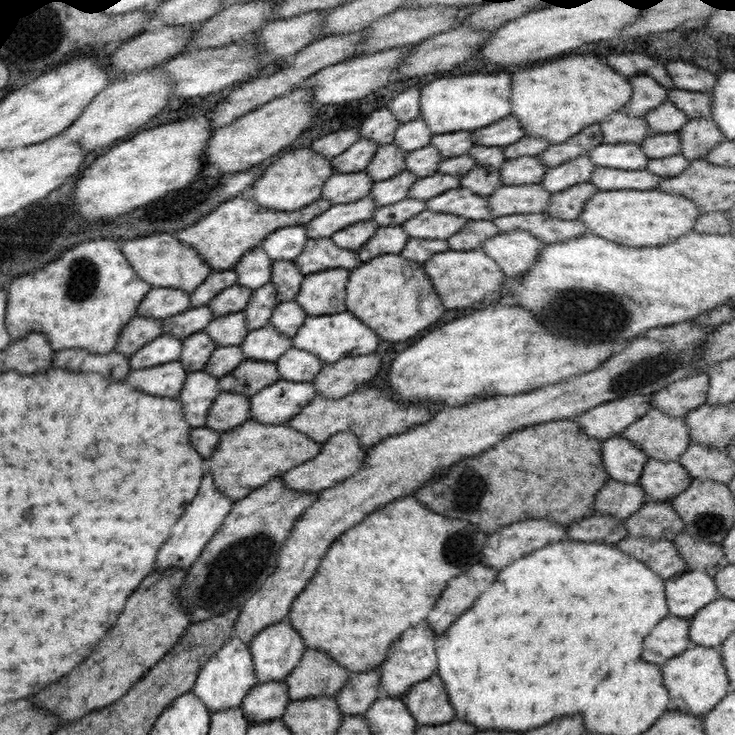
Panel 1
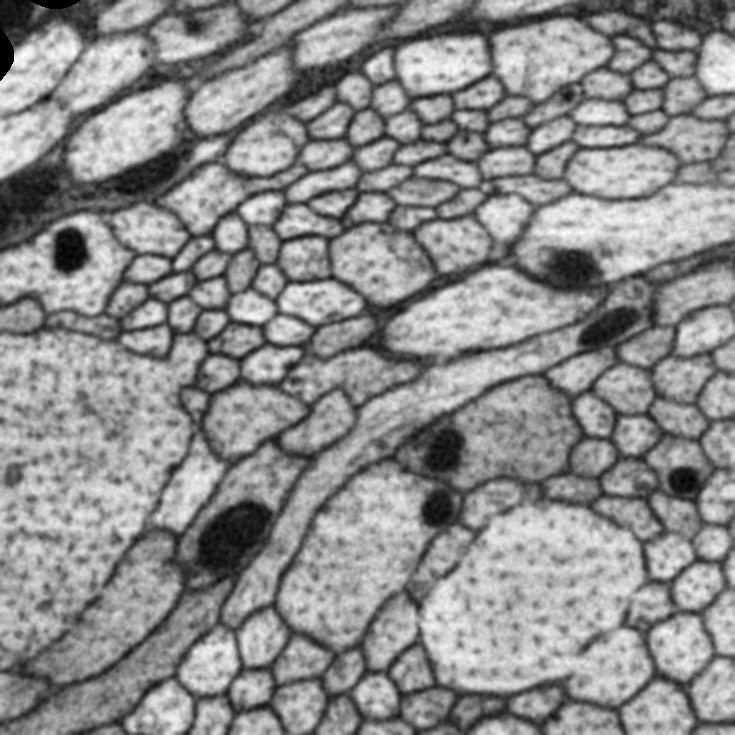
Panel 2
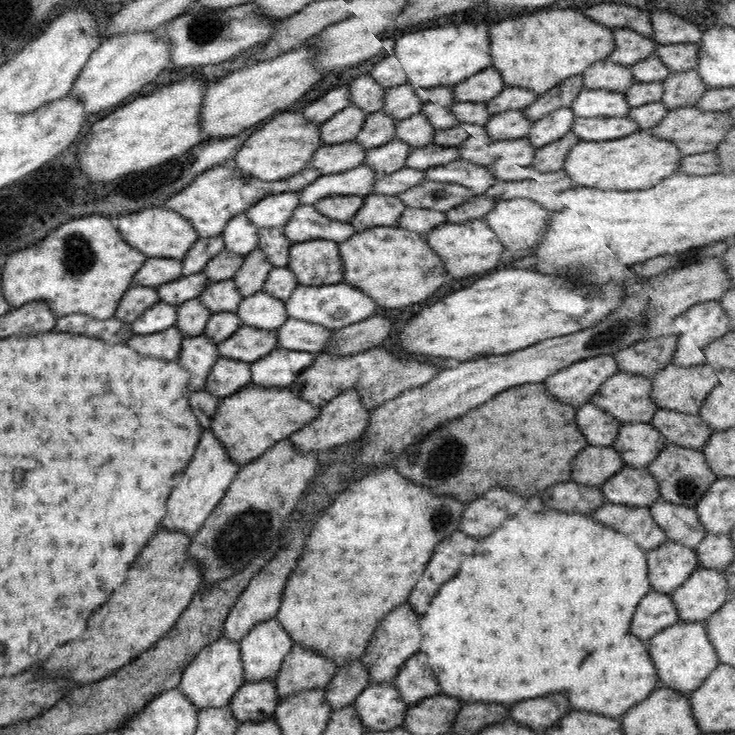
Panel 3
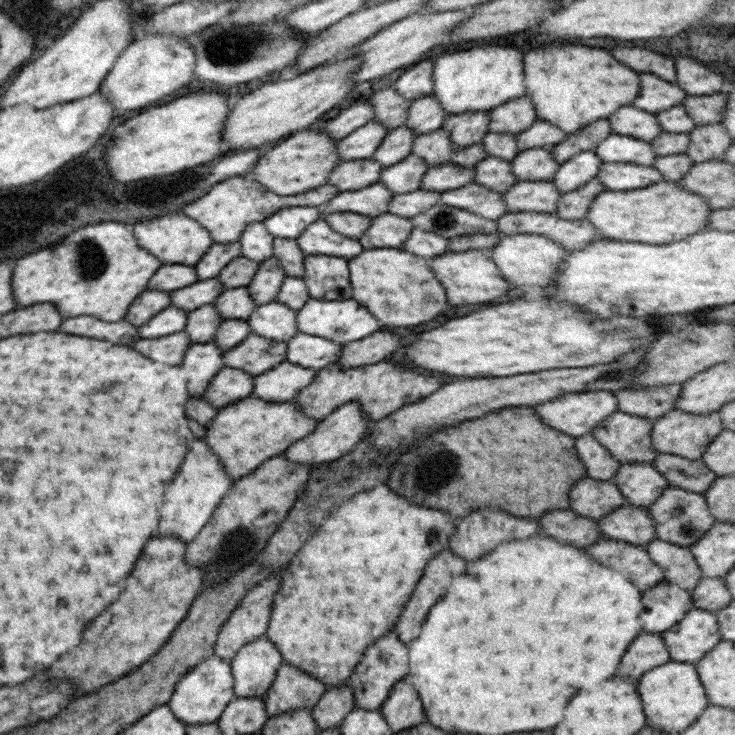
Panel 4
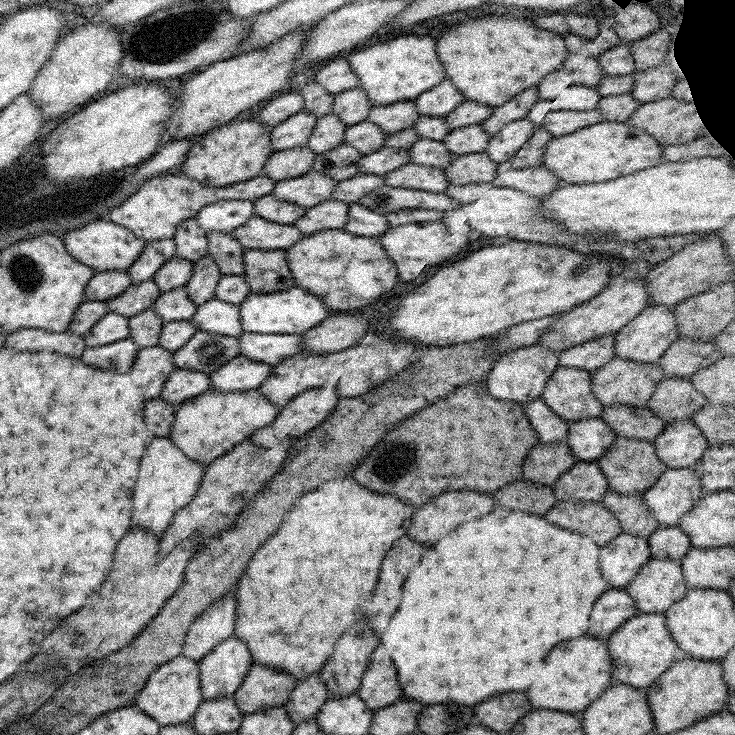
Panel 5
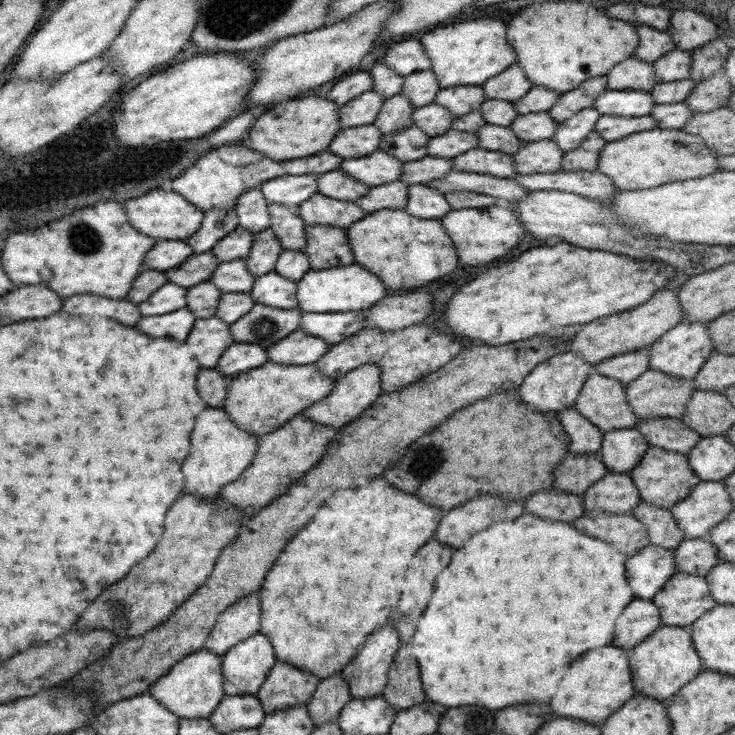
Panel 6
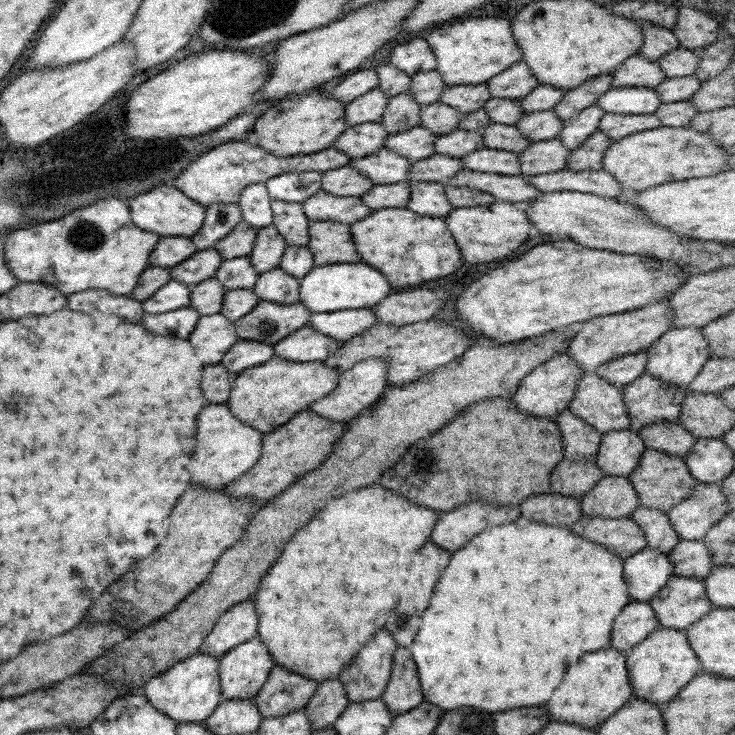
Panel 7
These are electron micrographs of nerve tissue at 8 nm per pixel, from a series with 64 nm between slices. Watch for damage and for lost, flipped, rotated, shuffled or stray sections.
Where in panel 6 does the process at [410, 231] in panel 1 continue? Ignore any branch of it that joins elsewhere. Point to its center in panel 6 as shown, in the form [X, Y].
[506, 190]

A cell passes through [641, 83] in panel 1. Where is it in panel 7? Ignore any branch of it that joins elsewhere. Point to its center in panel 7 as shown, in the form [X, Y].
[658, 41]

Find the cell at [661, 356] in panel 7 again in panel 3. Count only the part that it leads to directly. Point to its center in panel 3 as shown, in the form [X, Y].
[706, 322]

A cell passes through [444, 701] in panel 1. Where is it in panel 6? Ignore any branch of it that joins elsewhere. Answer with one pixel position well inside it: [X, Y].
[404, 689]

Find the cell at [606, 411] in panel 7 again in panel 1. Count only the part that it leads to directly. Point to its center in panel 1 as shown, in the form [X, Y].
[662, 438]

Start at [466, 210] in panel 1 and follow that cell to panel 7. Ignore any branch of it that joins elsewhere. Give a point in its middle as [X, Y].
[484, 161]

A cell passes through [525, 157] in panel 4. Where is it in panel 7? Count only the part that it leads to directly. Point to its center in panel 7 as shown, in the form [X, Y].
[542, 126]

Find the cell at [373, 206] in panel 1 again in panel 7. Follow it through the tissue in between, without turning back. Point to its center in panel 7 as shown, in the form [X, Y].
[386, 167]

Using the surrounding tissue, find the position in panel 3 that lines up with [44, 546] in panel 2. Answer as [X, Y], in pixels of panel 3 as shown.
[49, 552]

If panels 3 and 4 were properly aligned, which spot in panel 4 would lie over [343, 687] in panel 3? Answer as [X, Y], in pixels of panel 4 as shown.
[333, 703]

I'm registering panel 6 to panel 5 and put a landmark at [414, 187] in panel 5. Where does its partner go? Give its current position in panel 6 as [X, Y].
[474, 173]

